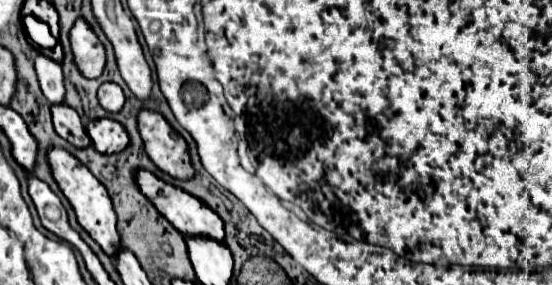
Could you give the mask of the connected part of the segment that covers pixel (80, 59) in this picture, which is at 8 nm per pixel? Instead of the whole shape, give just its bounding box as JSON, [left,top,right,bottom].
[71,18,105,78]

